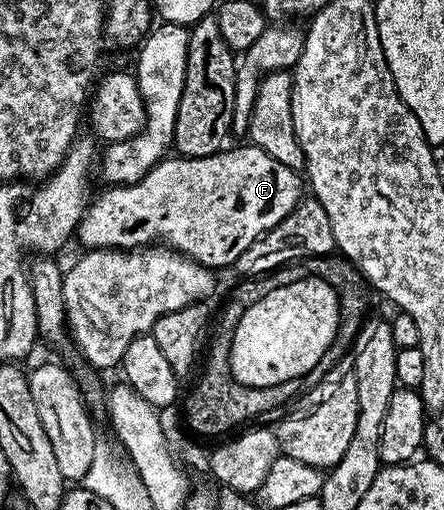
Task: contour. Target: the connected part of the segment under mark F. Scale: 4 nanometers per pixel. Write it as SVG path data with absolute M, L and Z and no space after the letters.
M244 143L238 149L222 148L219 153L212 153L206 157L183 157L180 155L169 155L157 162L156 167L151 171L147 171L147 175L143 175L143 179L139 179L130 185L115 185L106 188L106 193L101 198L94 200L92 204L85 210L85 215L81 219L81 224L77 226L75 234L76 240L85 244L86 250L90 249L140 249L142 247L152 246L154 243L160 243L162 246L176 249L178 253L184 253L185 256L197 261L201 265L206 265L211 270L220 271L224 265L230 267L236 266L239 255L243 255L243 251L247 251L251 247L251 243L255 243L267 231L271 231L283 219L287 219L287 215L291 215L291 211L298 203L303 200L303 192L301 193L301 185L303 189L303 177L300 172L291 167L283 167L283 163L279 163L279 159L271 159L271 155L267 155L267 151L263 151L252 143Z

